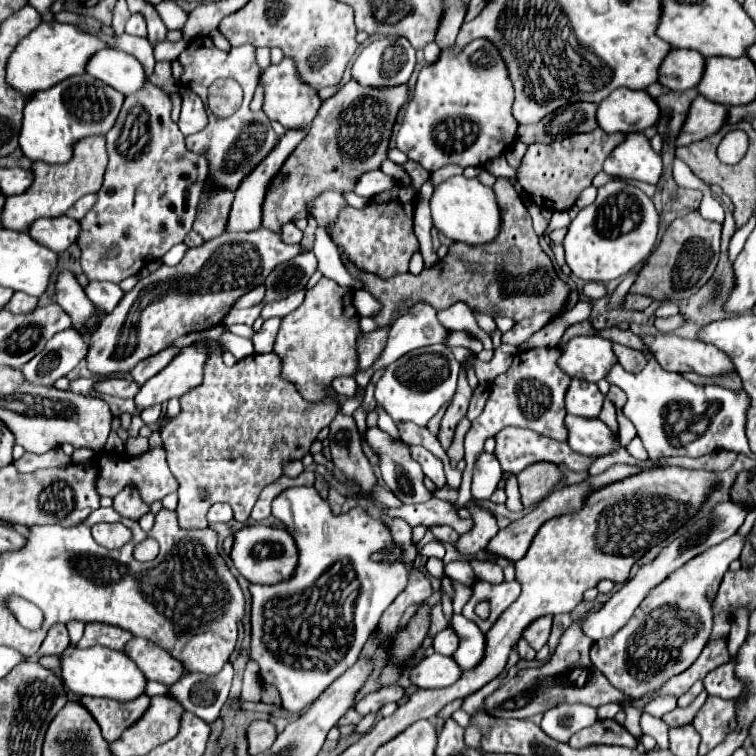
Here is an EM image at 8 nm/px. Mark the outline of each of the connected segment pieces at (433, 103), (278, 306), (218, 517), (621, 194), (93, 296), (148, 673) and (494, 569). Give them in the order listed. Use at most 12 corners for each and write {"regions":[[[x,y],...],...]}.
{"regions":[[[471,41],[421,69],[397,147],[429,173],[513,143],[513,81]],[[305,289],[285,297],[283,301],[267,303],[261,319],[285,317],[303,303]],[[217,503],[209,509],[209,521],[229,521],[231,507]],[[611,181],[563,241],[583,281],[639,267],[659,213],[635,185]],[[89,283],[87,297],[103,311],[115,309],[125,291],[115,283]],[[135,637],[125,653],[149,681],[173,685],[187,673],[159,645]],[[471,561],[479,579],[493,585],[503,581],[503,569],[489,561]]]}

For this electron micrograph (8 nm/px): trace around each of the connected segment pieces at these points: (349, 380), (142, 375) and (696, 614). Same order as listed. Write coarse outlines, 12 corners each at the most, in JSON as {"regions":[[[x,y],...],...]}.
{"regions":[[[337,377],[331,385],[341,395],[355,395],[353,377]],[[179,347],[147,357],[131,371],[139,385],[169,365]],[[745,537],[663,579],[593,665],[629,697],[685,671]]]}

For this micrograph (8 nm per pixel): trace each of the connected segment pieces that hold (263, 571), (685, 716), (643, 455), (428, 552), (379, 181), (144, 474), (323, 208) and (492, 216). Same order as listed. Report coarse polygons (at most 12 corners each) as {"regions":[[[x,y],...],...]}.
{"regions":[[[285,529],[235,531],[231,559],[249,583],[287,581],[299,563]],[[701,691],[689,707],[665,713],[669,727],[691,725],[703,707],[707,691]],[[639,437],[627,445],[635,459],[647,461],[647,451],[643,449]],[[440,541],[426,544],[418,553],[442,559],[445,548]],[[383,171],[359,177],[355,193],[375,197],[397,181]],[[163,449],[99,453],[99,495],[135,483],[151,503],[177,491]],[[327,191],[315,201],[311,217],[331,237],[343,193]],[[463,175],[431,195],[433,225],[451,241],[487,245],[501,229],[491,187]]]}

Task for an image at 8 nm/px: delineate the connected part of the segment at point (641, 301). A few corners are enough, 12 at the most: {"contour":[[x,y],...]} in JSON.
{"contour":[[629,295],[625,309],[643,311],[651,305],[649,297]]}

